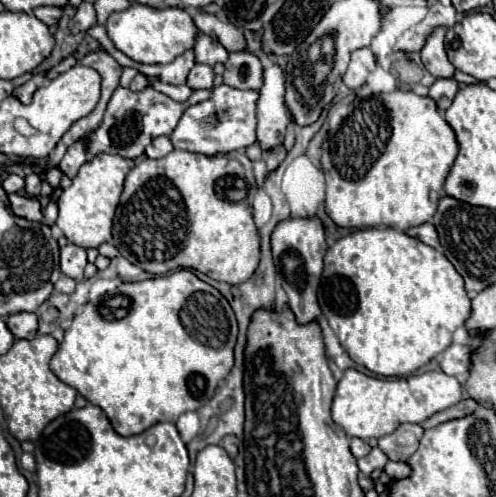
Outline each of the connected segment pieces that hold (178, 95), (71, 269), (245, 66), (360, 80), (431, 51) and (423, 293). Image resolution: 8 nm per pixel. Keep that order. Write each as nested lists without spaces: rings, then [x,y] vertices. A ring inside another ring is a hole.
[[[149,78],[149,84],[151,84],[157,92],[161,92],[161,94],[165,94],[165,96],[169,96],[169,98],[177,100],[177,102],[185,102],[185,100],[191,96],[191,92],[193,92],[187,84],[181,84],[181,86],[163,84],[163,82],[161,82],[161,80],[157,80],[157,78]]]
[[[67,244],[61,248],[61,272],[73,280],[81,280],[83,278],[83,270],[87,264],[87,254],[85,248],[77,246],[77,244]]]
[[[231,52],[225,62],[223,82],[233,88],[259,90],[263,84],[263,64],[257,56],[247,52]]]
[[[369,48],[355,50],[351,54],[351,62],[347,66],[347,72],[343,74],[343,84],[347,88],[361,88],[367,80],[367,76],[377,68],[375,56]]]
[[[435,28],[427,36],[425,46],[421,48],[419,56],[421,56],[421,62],[423,62],[425,70],[429,74],[433,74],[435,78],[453,78],[455,66],[449,62],[447,54],[445,54],[443,38],[445,38],[445,30],[443,28]]]
[[[382,226],[378,228],[363,228],[364,230],[357,230],[357,232],[351,232],[349,236],[337,240],[325,254],[325,270],[323,270],[323,276],[321,276],[321,286],[319,286],[319,306],[321,306],[321,312],[323,316],[327,318],[331,330],[335,332],[335,336],[339,338],[341,346],[347,350],[347,354],[351,356],[353,362],[357,362],[359,366],[365,366],[367,370],[371,370],[373,374],[377,376],[409,376],[413,374],[415,370],[419,370],[423,364],[427,364],[429,360],[433,360],[437,354],[441,354],[449,342],[453,340],[453,332],[457,328],[461,328],[469,314],[471,314],[471,300],[465,292],[465,286],[463,286],[463,278],[461,274],[457,274],[455,266],[441,254],[437,252],[435,248],[431,246],[425,246],[421,240],[417,238],[411,238],[407,236],[405,232],[401,230],[395,230],[389,226]]]

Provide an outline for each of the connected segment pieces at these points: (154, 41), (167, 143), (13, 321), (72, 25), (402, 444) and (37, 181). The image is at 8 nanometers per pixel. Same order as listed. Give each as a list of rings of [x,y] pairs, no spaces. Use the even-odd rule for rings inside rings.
[[[131,4],[123,12],[113,12],[107,18],[107,36],[117,50],[127,54],[137,64],[169,64],[195,44],[197,28],[193,18],[181,8],[151,8],[147,4]]]
[[[157,136],[157,138],[153,138],[153,142],[147,146],[145,154],[147,154],[149,158],[163,158],[163,156],[167,156],[171,150],[173,150],[171,140],[169,140],[167,136]]]
[[[17,312],[5,318],[7,328],[15,334],[15,338],[31,340],[37,336],[37,316],[33,312]]]
[[[81,2],[77,8],[77,14],[69,20],[69,32],[71,34],[85,34],[89,28],[93,28],[97,24],[95,18],[95,8],[89,2]]]
[[[401,424],[393,434],[379,438],[379,448],[389,460],[407,460],[419,446],[423,428],[415,424]]]
[[[31,172],[29,176],[25,176],[25,192],[29,196],[37,198],[39,196],[39,190],[41,190],[41,178],[39,178],[39,174]]]

